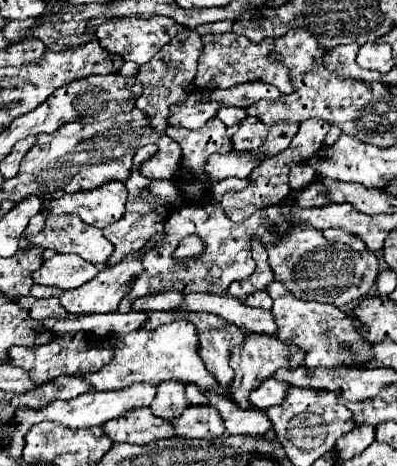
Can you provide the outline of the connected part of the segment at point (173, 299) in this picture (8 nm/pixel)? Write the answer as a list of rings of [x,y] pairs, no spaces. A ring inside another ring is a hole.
[[[177,291],[145,295],[145,297],[139,297],[137,301],[133,301],[133,309],[135,311],[173,311],[179,307],[181,297],[183,297],[183,293],[177,293]]]

